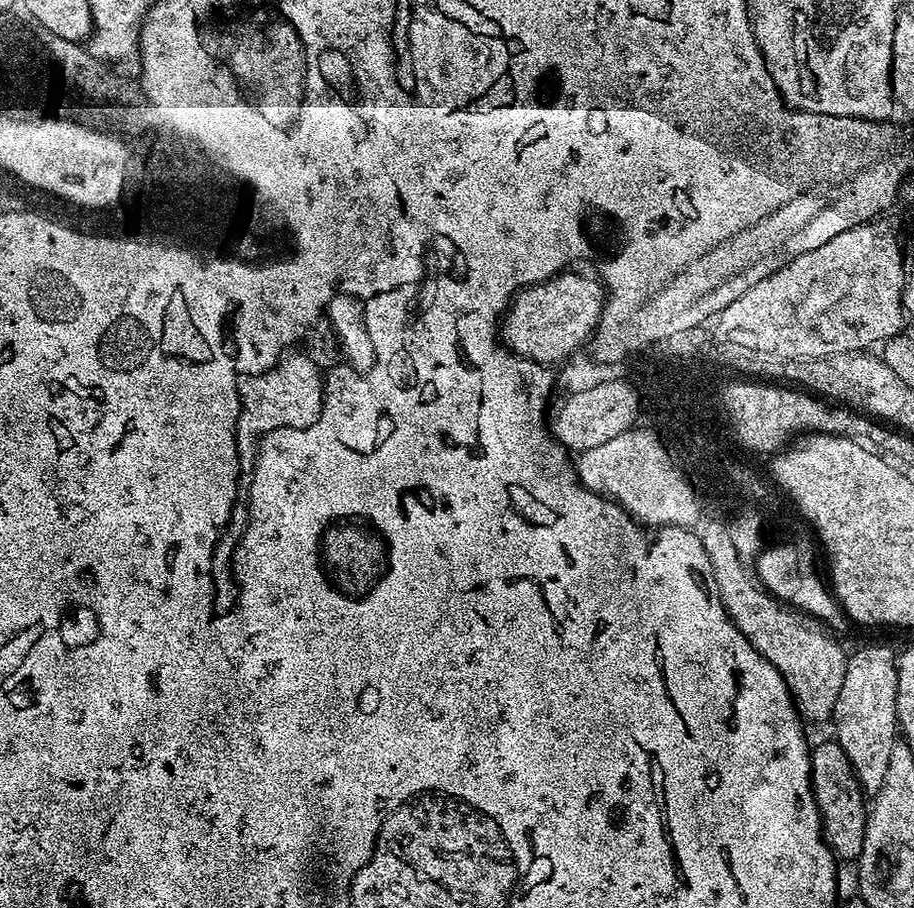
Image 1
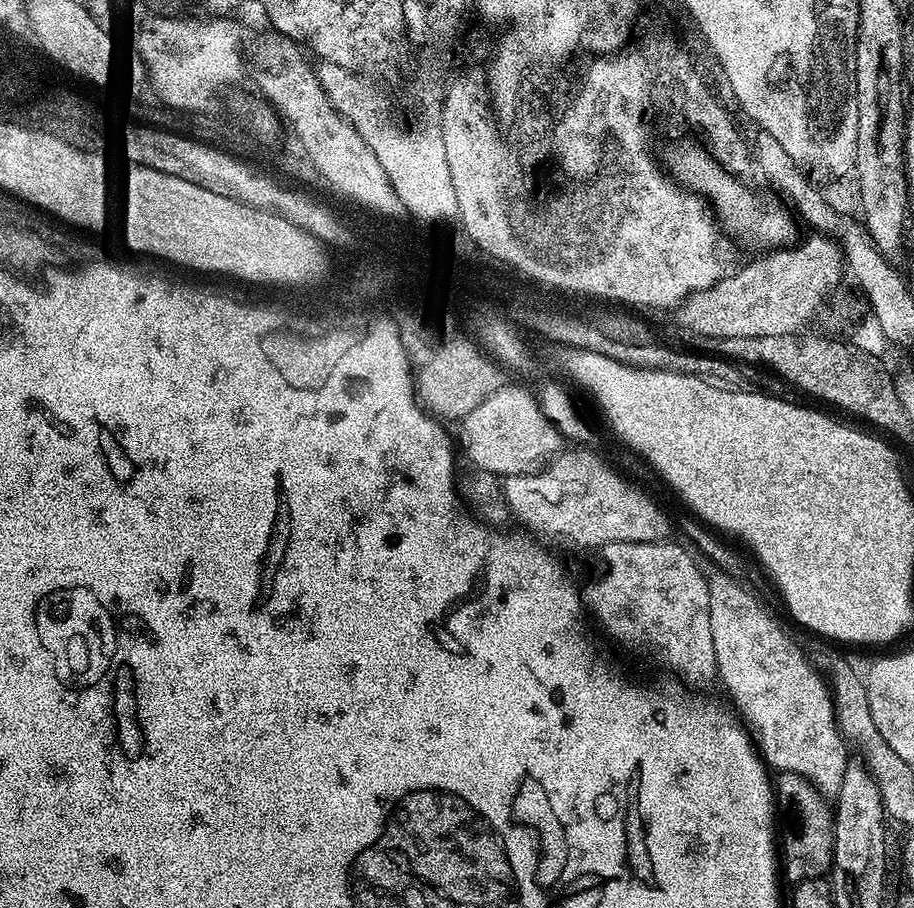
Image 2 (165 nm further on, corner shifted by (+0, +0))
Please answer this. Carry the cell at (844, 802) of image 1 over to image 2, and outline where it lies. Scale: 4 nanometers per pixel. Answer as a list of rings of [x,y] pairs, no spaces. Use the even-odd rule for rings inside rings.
[[[779,773],[774,780],[774,799],[779,819],[783,821],[778,828],[778,848],[782,853],[782,876],[789,885],[795,886],[807,880],[818,880],[829,875],[832,866],[832,822],[833,809],[829,801],[809,780],[798,774]]]

